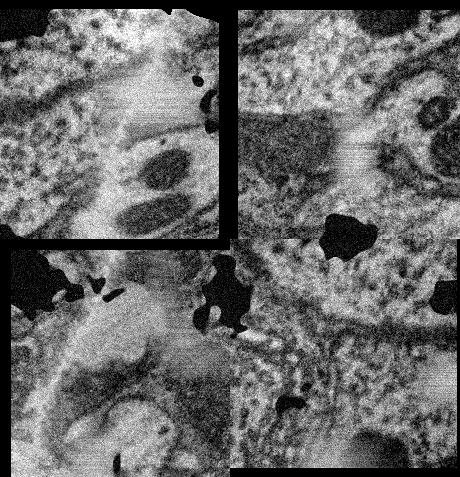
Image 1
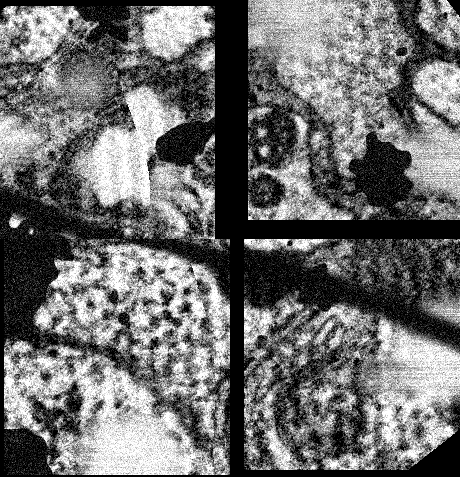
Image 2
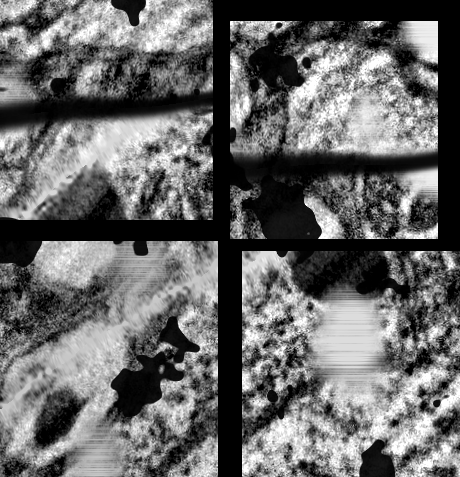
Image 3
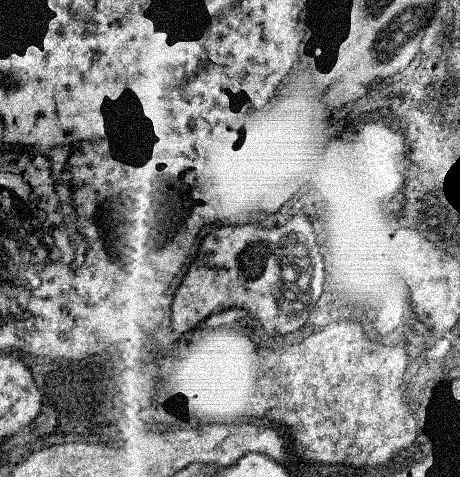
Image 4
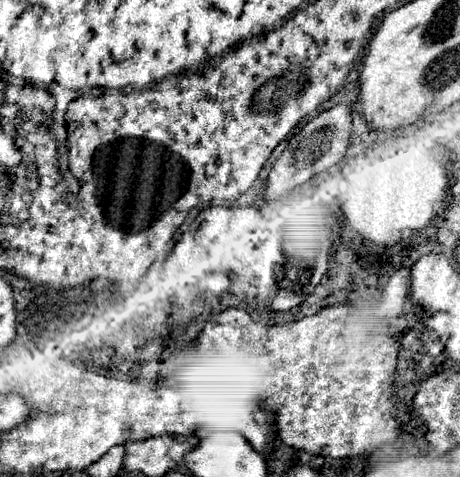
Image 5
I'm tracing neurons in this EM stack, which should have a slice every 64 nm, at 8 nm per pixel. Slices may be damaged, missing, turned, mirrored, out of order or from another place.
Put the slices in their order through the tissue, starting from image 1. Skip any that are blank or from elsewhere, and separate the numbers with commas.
1, 2, 3, 4, 5

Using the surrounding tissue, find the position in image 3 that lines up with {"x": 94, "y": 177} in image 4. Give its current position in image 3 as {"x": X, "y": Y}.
{"x": 390, "y": 321}

